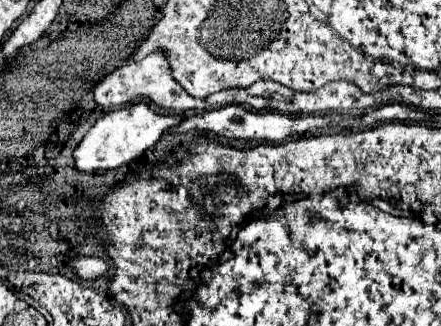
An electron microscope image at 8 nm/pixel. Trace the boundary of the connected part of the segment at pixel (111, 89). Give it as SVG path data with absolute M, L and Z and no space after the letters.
M153 52L147 58L143 58L141 62L129 62L127 66L117 68L115 72L111 72L105 80L101 80L95 86L93 94L95 94L95 102L103 108L119 108L119 106L131 104L137 98L149 98L159 108L165 108L171 112L185 112L187 106L195 108L195 104L193 104L195 100L173 80L169 62L161 52Z

